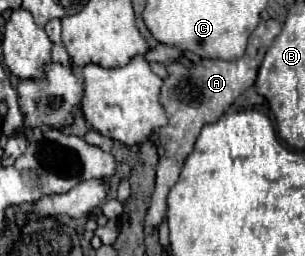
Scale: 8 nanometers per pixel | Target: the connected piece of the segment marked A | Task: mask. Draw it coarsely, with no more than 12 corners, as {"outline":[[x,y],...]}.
{"outline":[[263,20],[237,62],[167,64],[159,102],[165,156],[157,166],[147,234],[203,124],[255,84],[279,20]]}

